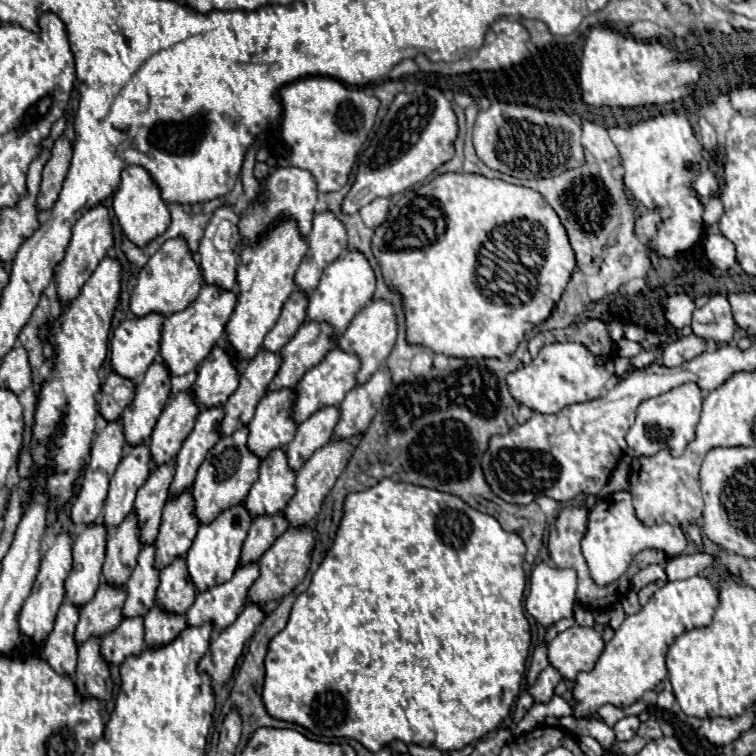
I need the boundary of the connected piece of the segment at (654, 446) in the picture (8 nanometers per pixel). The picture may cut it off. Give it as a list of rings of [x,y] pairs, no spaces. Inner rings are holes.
[[[684,383],[660,397],[646,399],[638,407],[638,415],[634,425],[626,435],[628,449],[634,457],[640,455],[654,455],[656,451],[668,447],[672,455],[682,455],[686,445],[696,437],[696,425],[702,413],[702,395],[696,383]]]

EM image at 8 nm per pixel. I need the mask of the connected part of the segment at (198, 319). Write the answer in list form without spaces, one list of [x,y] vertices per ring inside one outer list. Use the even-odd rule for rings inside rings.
[[[202,285],[200,295],[188,309],[180,313],[172,313],[164,319],[162,339],[160,339],[160,357],[164,359],[164,365],[172,377],[194,371],[208,357],[212,347],[222,341],[224,327],[234,311],[234,305],[236,305],[234,291],[224,291],[216,285]]]

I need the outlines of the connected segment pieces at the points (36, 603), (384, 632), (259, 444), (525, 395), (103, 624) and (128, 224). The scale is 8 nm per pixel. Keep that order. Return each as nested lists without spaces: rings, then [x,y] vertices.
[[[62,533],[56,537],[56,543],[44,553],[44,559],[40,563],[34,587],[30,597],[24,601],[22,605],[22,613],[20,613],[20,629],[26,637],[30,637],[36,643],[46,641],[46,637],[52,631],[56,613],[60,603],[64,601],[64,579],[68,577],[68,571],[72,569],[72,539],[68,533]]]
[[[382,479],[378,485],[366,491],[348,493],[344,499],[344,515],[332,547],[322,559],[318,571],[312,575],[310,587],[294,601],[286,627],[268,641],[268,653],[264,659],[266,677],[262,689],[262,701],[268,715],[280,721],[302,725],[320,737],[356,739],[372,753],[378,753],[396,739],[408,745],[412,743],[420,747],[436,747],[440,751],[454,751],[486,737],[510,715],[526,671],[530,625],[522,609],[526,587],[526,575],[522,567],[524,553],[524,541],[516,533],[504,531],[496,519],[468,507],[454,495],[432,491],[420,485],[396,483],[392,479]]]
[[[290,389],[270,391],[260,399],[254,419],[248,423],[248,449],[256,457],[264,459],[272,449],[282,449],[292,441],[292,435],[296,433],[296,423],[292,421],[292,405],[294,405],[294,395]]]
[[[552,343],[544,345],[528,365],[512,371],[506,377],[506,383],[512,397],[520,405],[526,405],[538,413],[558,413],[568,405],[596,399],[612,375],[612,359],[596,359],[594,355],[588,355],[588,349],[580,347],[580,343]]]
[[[102,583],[94,599],[80,609],[80,623],[76,625],[74,633],[76,645],[82,645],[90,637],[100,639],[106,633],[114,631],[122,621],[124,599],[124,589],[116,589],[108,583]]]
[[[130,165],[122,171],[118,191],[114,193],[114,213],[126,237],[138,247],[144,247],[148,241],[162,235],[170,225],[170,213],[168,213],[166,203],[160,197],[160,189],[150,177],[150,173],[140,165]]]

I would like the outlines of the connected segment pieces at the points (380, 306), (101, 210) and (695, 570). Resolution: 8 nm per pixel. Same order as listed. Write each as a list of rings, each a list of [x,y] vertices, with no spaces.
[[[372,301],[368,307],[364,307],[350,323],[346,333],[340,337],[338,347],[346,353],[354,353],[360,359],[360,371],[356,375],[358,385],[366,383],[388,359],[392,347],[396,341],[396,317],[394,317],[394,307],[386,301]]]
[[[98,205],[90,211],[86,211],[78,223],[72,227],[72,237],[70,243],[66,247],[66,255],[64,259],[56,265],[54,271],[54,283],[56,283],[56,297],[62,305],[68,305],[70,301],[74,301],[82,289],[82,285],[88,281],[88,277],[92,275],[92,271],[96,269],[96,265],[100,263],[100,259],[106,257],[106,249],[112,247],[114,239],[112,239],[112,225],[110,225],[110,217],[106,207]]]
[[[692,553],[692,555],[680,555],[668,561],[666,565],[666,577],[668,581],[678,581],[678,579],[688,579],[692,575],[702,573],[710,563],[712,563],[712,555],[708,553]]]

